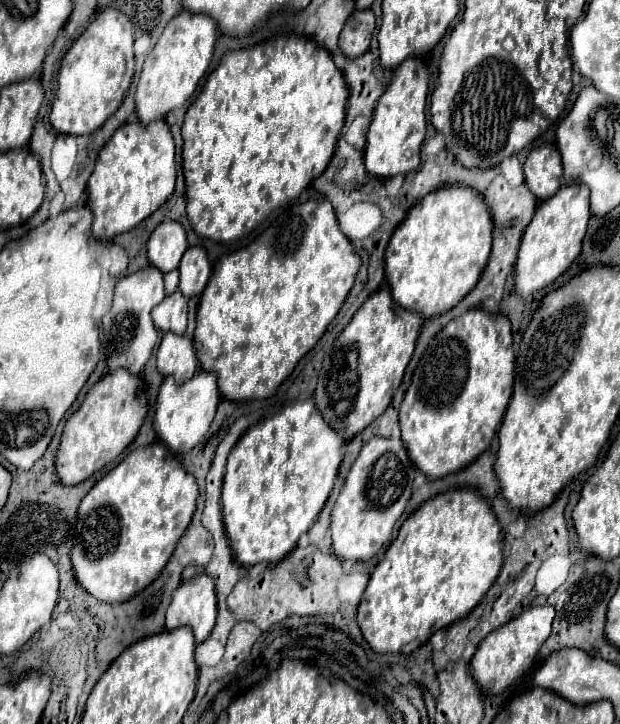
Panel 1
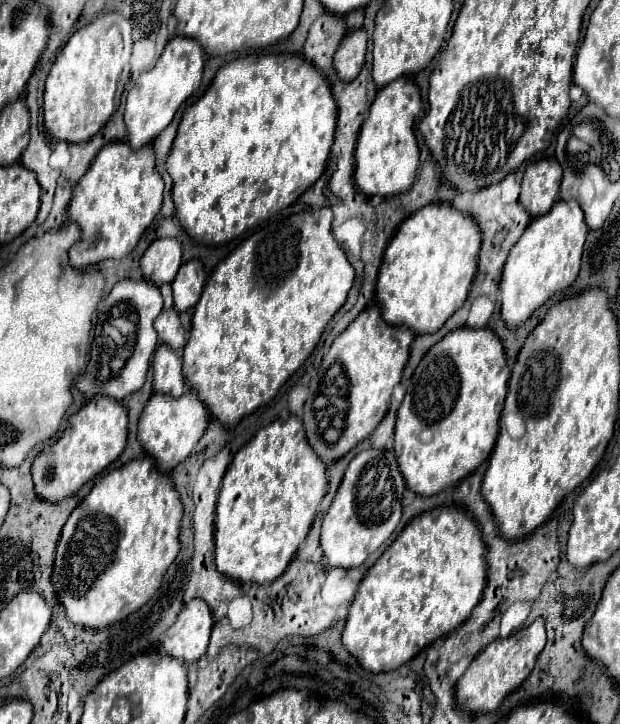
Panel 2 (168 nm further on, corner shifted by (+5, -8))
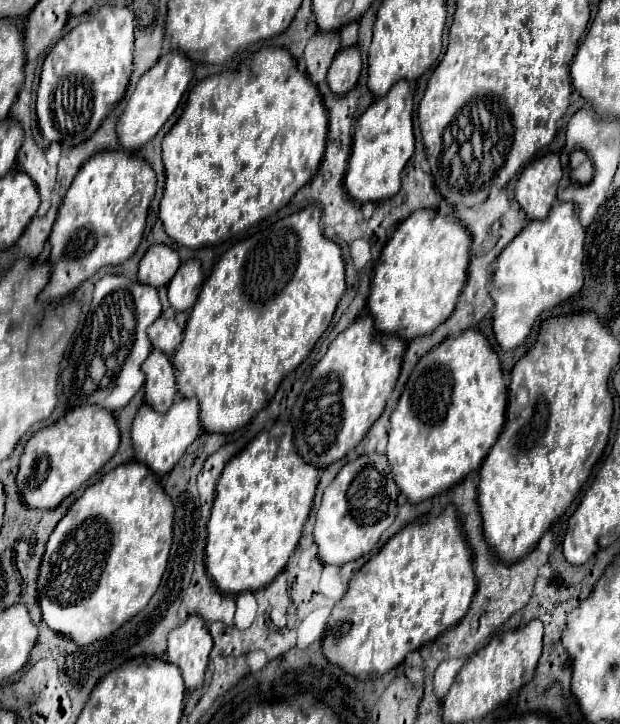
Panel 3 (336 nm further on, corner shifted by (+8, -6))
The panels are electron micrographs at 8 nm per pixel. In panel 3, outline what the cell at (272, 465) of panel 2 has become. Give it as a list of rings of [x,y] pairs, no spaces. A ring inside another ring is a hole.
[[[276,422],[268,432],[262,430],[244,450],[236,454],[226,466],[216,484],[216,500],[208,520],[206,540],[206,570],[218,588],[226,594],[254,592],[268,586],[286,566],[288,558],[298,546],[302,528],[312,510],[314,494],[318,486],[318,470],[306,464],[294,448],[292,426],[288,422]]]

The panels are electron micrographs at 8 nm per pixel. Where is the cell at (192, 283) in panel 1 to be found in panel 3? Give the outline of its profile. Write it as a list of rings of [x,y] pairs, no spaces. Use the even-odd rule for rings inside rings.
[[[200,260],[184,262],[168,284],[168,298],[172,308],[176,312],[190,310],[200,294],[202,282],[204,282],[204,272],[200,268]]]

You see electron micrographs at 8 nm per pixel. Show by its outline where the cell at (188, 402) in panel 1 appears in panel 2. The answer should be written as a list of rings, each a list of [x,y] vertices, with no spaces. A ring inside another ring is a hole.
[[[193,390],[177,400],[165,394],[153,394],[141,412],[137,436],[145,452],[155,458],[159,470],[169,474],[179,462],[183,462],[191,454],[193,446],[203,436],[207,424],[209,424],[209,412]]]

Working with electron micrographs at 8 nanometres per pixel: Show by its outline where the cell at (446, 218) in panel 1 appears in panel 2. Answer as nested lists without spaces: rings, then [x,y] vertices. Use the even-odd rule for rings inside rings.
[[[427,204],[409,216],[389,242],[379,270],[375,294],[383,318],[391,326],[407,326],[413,334],[431,334],[465,302],[479,258],[479,226],[449,204]]]

